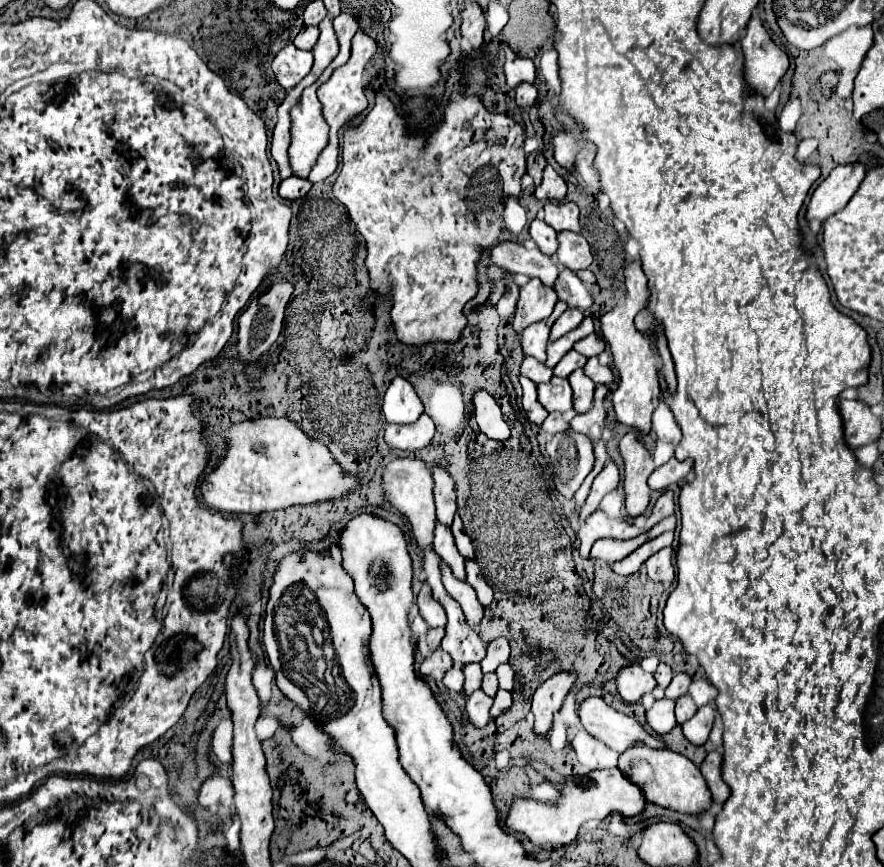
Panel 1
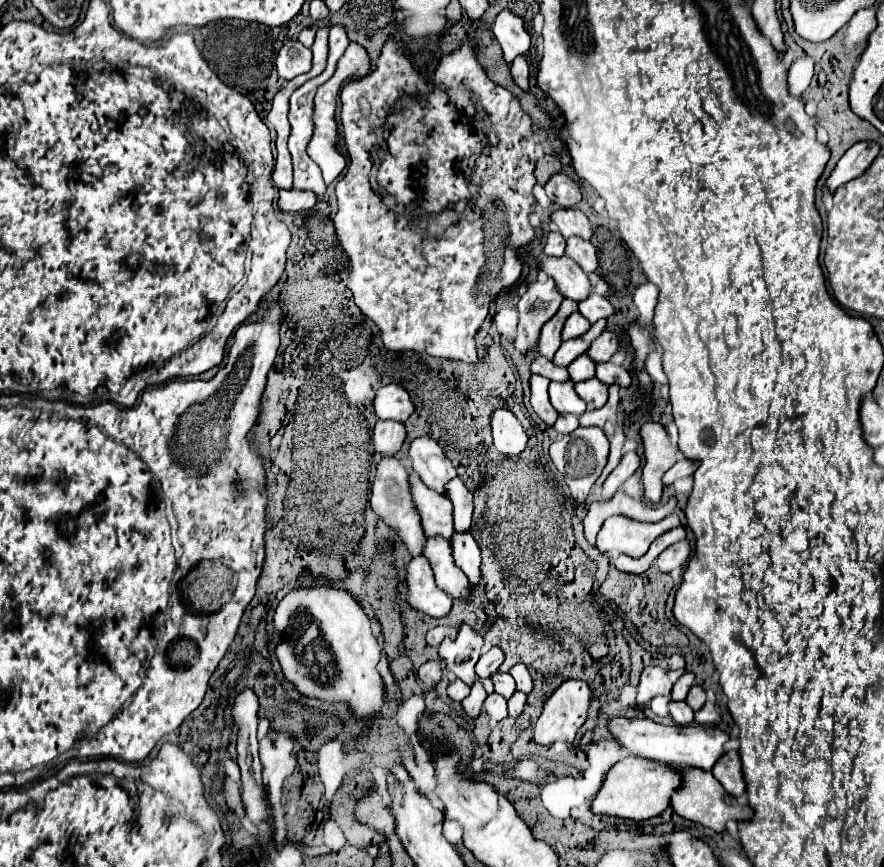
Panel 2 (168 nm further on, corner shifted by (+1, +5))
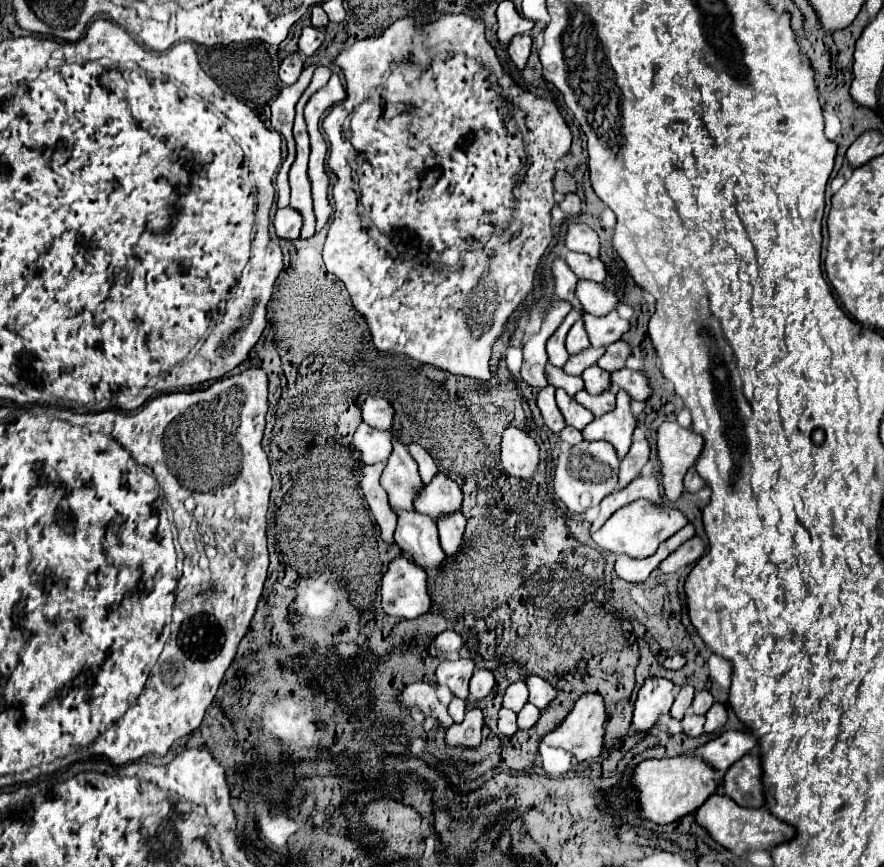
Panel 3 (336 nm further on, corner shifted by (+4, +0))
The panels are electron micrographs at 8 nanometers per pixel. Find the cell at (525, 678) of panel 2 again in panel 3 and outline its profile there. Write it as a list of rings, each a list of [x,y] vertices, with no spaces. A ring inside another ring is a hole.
[[[541,676],[527,678],[527,686],[529,686],[529,702],[535,704],[539,710],[545,710],[545,706],[549,706],[557,696],[557,690]]]

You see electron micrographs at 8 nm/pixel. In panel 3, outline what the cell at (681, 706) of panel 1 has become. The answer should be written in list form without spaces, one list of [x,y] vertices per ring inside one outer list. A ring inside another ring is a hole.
[[[701,690],[701,692],[695,694],[695,700],[691,704],[691,710],[695,714],[707,714],[711,706],[713,706],[713,696],[707,690]]]

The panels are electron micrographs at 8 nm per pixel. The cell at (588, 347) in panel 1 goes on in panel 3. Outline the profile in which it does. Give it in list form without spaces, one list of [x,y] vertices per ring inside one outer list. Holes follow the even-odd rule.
[[[623,340],[611,344],[605,352],[605,356],[597,362],[599,368],[607,370],[607,372],[617,372],[621,368],[625,368],[625,360],[631,356],[631,346]]]

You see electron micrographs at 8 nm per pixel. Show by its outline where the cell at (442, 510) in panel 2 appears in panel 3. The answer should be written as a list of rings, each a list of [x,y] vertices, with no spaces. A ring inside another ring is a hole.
[[[393,434],[393,452],[381,474],[381,486],[389,494],[389,504],[401,510],[413,510],[413,496],[421,488],[417,462],[411,458],[407,446]]]

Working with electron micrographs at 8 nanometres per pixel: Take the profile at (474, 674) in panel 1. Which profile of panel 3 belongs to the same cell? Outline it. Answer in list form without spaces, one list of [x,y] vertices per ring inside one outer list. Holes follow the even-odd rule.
[[[471,708],[465,714],[461,724],[453,724],[445,734],[445,744],[449,748],[477,748],[481,744],[481,730],[483,730],[483,712],[479,708]]]

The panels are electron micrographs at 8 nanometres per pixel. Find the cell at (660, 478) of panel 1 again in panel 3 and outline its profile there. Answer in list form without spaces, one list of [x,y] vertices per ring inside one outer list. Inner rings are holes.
[[[691,468],[691,470],[687,472],[687,476],[685,476],[685,490],[687,490],[687,492],[697,492],[697,490],[701,490],[701,488],[705,488],[705,480],[697,474],[695,468]]]

